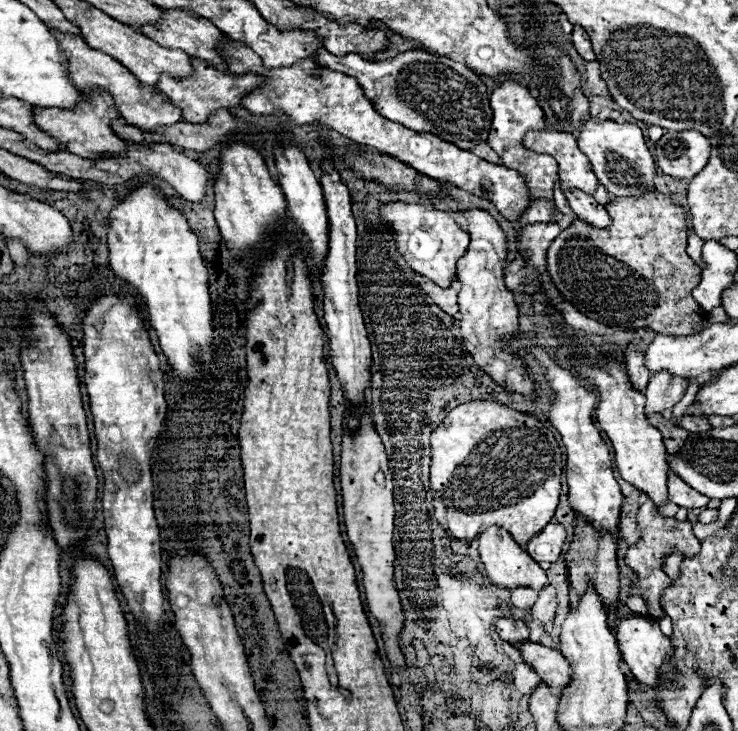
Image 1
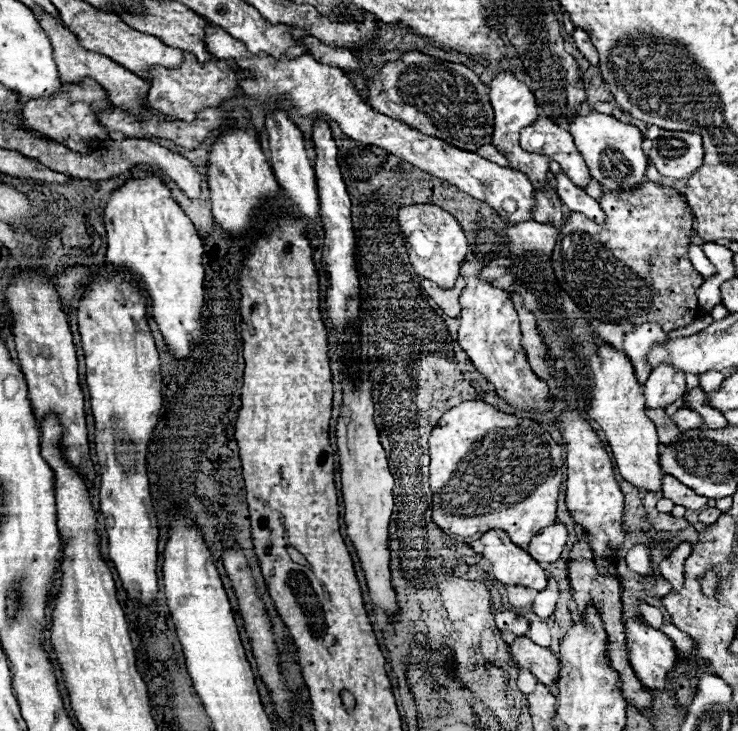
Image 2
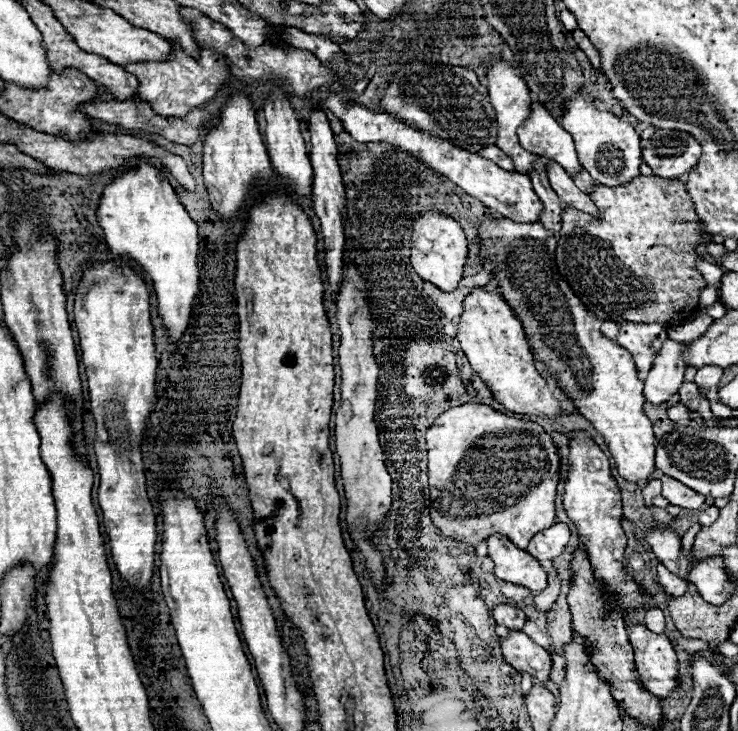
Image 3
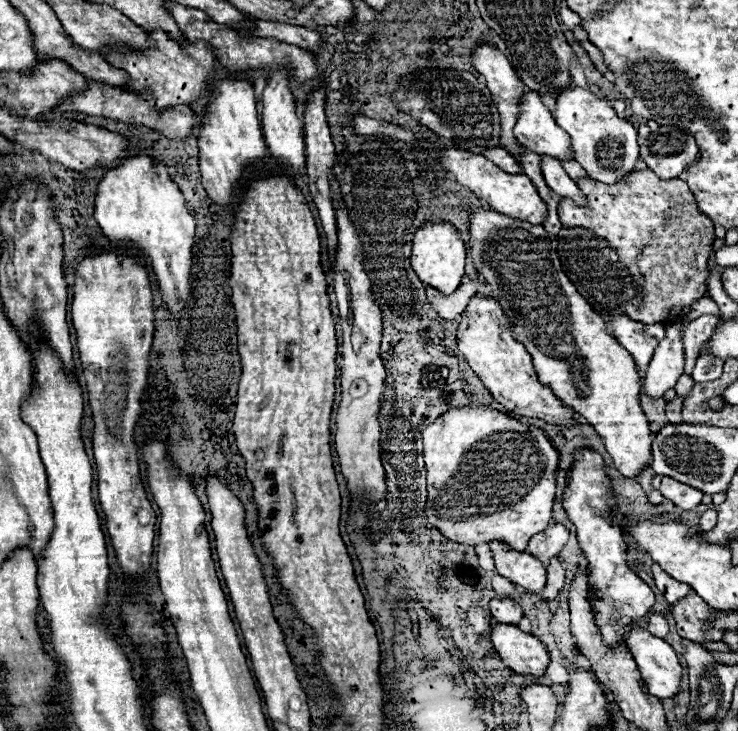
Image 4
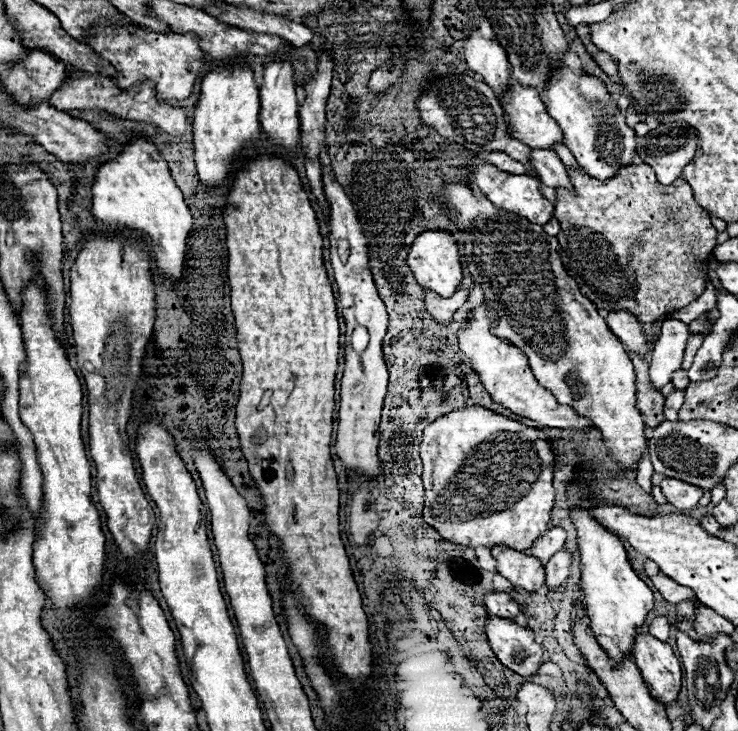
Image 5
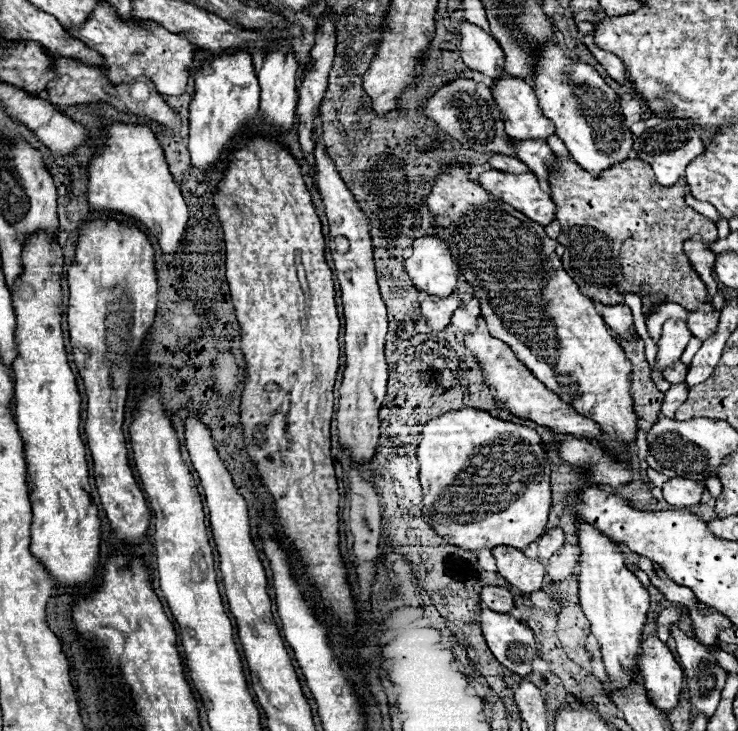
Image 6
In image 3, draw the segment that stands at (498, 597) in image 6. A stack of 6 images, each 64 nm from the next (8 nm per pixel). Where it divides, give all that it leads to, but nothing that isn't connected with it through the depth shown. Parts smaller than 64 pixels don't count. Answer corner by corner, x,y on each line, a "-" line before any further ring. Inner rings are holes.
498,604
492,610
492,616
496,618
496,622
500,626
506,626
510,630
522,630
524,624
526,624
524,612
518,610
518,608
514,608
514,606
508,606
508,604

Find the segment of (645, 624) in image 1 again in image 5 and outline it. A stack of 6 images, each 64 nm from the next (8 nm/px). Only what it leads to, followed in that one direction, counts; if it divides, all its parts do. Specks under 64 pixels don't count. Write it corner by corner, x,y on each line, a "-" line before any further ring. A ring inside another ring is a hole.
636,634
632,658
638,664
650,694
662,704
674,702
682,686
682,668
672,646
650,634

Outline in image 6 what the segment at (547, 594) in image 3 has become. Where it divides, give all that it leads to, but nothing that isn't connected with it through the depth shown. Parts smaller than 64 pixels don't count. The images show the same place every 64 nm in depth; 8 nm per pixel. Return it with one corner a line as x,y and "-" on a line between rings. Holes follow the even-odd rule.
564,544
548,562
548,578
552,584
562,582
564,578
568,578
576,564
580,562
580,548
572,546
572,544

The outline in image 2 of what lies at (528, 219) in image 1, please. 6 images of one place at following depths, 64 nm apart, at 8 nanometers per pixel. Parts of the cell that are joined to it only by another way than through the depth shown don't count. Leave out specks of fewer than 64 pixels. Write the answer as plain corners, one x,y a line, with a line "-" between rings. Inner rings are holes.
550,186
536,192
536,206
532,210
532,220
540,222
540,224
552,224
552,226
560,228
562,202

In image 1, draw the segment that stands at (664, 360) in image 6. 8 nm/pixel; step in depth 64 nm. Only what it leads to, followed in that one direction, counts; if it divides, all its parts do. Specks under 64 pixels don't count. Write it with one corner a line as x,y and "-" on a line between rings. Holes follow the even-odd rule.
658,372
650,378
650,384
646,386
646,414
662,412
666,408
672,408
676,402
682,400
686,394
688,382
680,376
672,376
668,372

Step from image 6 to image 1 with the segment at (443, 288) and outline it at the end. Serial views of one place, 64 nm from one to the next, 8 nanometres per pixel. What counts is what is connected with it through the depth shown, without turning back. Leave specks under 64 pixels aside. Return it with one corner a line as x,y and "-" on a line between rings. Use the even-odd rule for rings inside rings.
394,202
394,204
384,204
380,216
394,230
396,250
412,266
414,272
430,278
434,284
442,288
450,286
456,280
456,262
458,258
464,256
470,236
454,222
454,218
448,212
422,204

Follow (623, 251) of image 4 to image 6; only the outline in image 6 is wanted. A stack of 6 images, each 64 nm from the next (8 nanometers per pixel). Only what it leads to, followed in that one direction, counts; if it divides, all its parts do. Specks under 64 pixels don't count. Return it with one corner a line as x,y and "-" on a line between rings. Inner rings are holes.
556,158
554,170
556,174
550,176
550,188
552,188
552,200
556,204
556,220
562,226
558,236
558,242
564,246
562,262
566,272
570,272
570,276
580,286
580,290
598,304
624,304
624,296
622,296
624,292
638,294
644,304
642,306
644,318
648,318
648,314
652,314
660,304
676,302
682,304
686,310
690,310
691,315
687,324
693,336
704,341
715,334
720,311
704,302
706,286
690,264
684,252
684,242
698,234
704,246
710,246
718,238
716,224
686,204
686,196
690,192
686,180
678,180
674,186
662,188
656,182
650,164
642,160
630,160
630,158
608,168
600,176
592,176
590,172
582,170
576,162
566,158
-
586,210
598,210
598,218
594,218
594,222
588,224
588,232
586,232
586,224
584,226
580,224
580,214
-
640,284
648,284
652,290
648,294
642,294

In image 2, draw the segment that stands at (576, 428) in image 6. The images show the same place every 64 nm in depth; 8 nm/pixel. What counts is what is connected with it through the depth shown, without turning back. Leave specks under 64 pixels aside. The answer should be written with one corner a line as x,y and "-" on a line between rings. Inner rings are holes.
484,220
480,222
480,230
476,236
474,244
474,258
466,260
460,266
460,276
466,280
466,286
460,296
460,306
462,306
462,320
460,320
460,330
458,330
458,342
474,362
476,370
482,372
482,376
494,384
498,396
502,396
508,404
524,410
544,410
550,408
550,394
548,386
544,380
540,380
526,358
526,352
522,350
522,332
520,332
520,322
518,314
514,310
514,304
510,300
510,294
502,288
492,286
490,280
482,280
480,274
488,266
490,260
498,256
502,250
502,236
492,230

